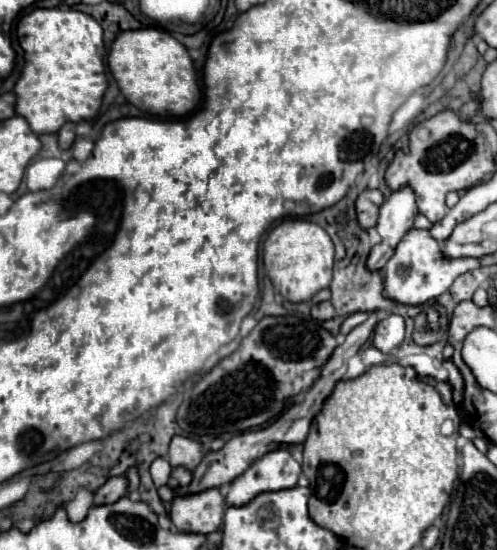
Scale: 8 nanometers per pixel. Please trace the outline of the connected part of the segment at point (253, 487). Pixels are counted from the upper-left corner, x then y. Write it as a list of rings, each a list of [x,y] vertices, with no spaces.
[[[286,449],[268,451],[230,483],[226,501],[228,505],[246,505],[262,491],[290,489],[298,483],[300,473],[300,463]]]

